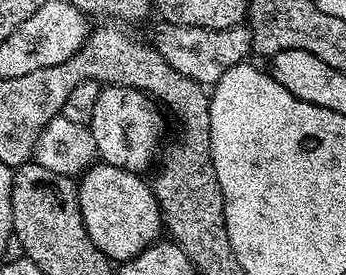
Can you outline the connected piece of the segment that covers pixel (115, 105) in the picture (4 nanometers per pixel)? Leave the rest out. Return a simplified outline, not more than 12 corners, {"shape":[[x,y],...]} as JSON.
{"shape":[[102,86],[87,124],[100,162],[154,166],[161,117],[144,91]]}

